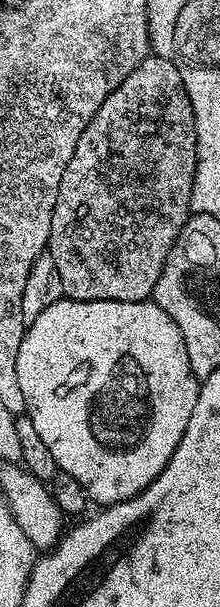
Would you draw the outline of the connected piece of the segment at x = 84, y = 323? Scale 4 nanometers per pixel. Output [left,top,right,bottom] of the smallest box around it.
[16,297,200,508]

